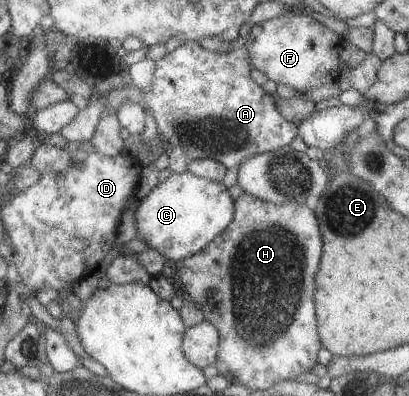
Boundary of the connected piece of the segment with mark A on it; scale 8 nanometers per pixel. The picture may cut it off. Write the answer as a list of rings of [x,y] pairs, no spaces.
[[[184,42],[172,52],[167,52],[157,62],[155,78],[151,91],[146,93],[123,76],[118,81],[109,95],[94,102],[79,112],[68,126],[64,127],[60,134],[67,142],[79,143],[91,142],[101,119],[107,111],[118,113],[129,102],[139,104],[145,112],[153,115],[157,124],[158,134],[162,135],[162,141],[170,147],[182,147],[186,156],[191,160],[212,159],[221,162],[226,168],[240,167],[242,163],[256,155],[280,150],[290,146],[290,143],[299,135],[299,125],[296,122],[286,120],[282,113],[276,109],[272,94],[268,95],[254,79],[252,79],[251,57],[246,47],[232,50],[231,52],[212,52],[205,49],[199,42]]]

